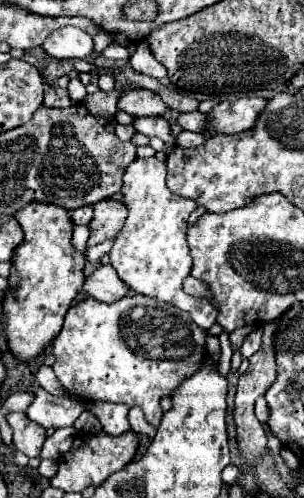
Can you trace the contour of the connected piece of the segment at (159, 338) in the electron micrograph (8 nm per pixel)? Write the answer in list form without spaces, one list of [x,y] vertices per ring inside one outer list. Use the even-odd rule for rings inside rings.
[[[128,294],[124,296],[122,300],[114,302],[114,304],[104,304],[104,302],[96,302],[92,298],[86,298],[86,300],[80,300],[76,302],[68,314],[66,314],[66,320],[64,320],[64,328],[62,332],[54,338],[52,342],[52,354],[56,358],[54,362],[54,374],[58,376],[60,384],[66,388],[66,392],[78,400],[104,400],[104,402],[124,402],[128,406],[140,406],[146,414],[146,420],[152,424],[152,426],[158,426],[160,424],[160,418],[162,418],[162,410],[160,410],[160,398],[162,396],[170,396],[172,390],[184,382],[186,378],[190,378],[200,366],[202,366],[202,360],[204,360],[204,354],[206,354],[206,330],[198,328],[192,320],[190,320],[190,314],[188,312],[182,312],[178,308],[174,308],[172,304],[162,304],[160,300],[154,300],[150,296],[142,296],[142,294]]]

